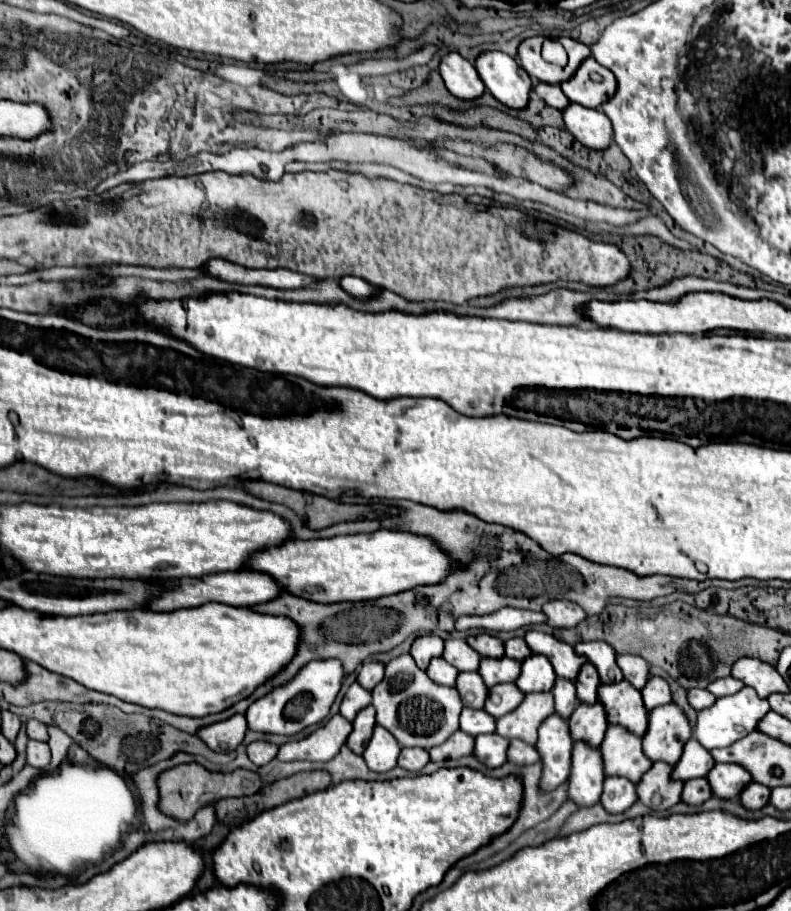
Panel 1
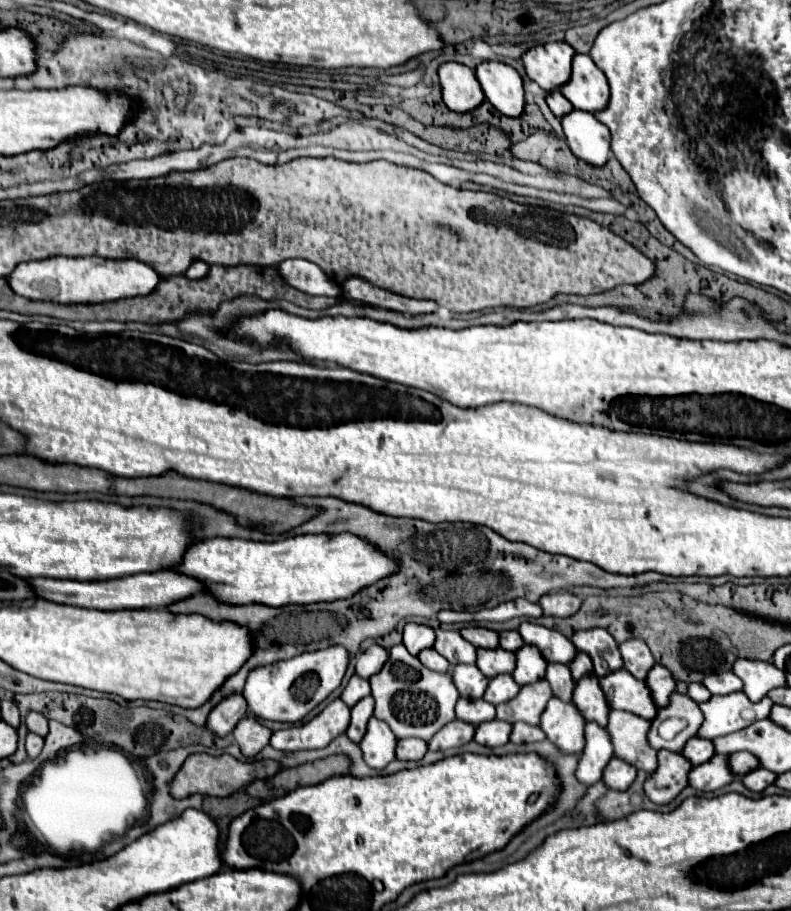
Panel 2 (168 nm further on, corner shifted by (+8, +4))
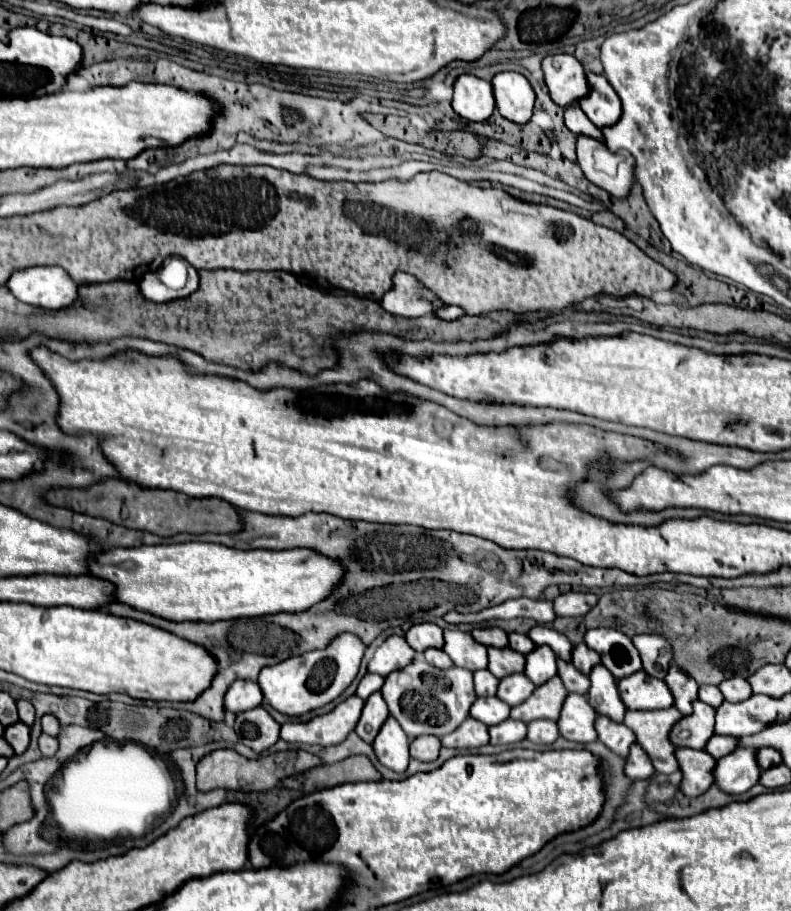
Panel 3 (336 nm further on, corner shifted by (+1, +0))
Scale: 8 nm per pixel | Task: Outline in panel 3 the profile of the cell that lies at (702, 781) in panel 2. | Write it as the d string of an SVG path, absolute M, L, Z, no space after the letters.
M737 747L733 753L721 757L715 767L715 783L725 793L745 793L759 781L759 775L757 749L753 747Z

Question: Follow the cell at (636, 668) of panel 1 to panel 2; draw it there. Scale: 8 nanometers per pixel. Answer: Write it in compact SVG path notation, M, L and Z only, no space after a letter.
M630 639L620 645L620 655L624 661L624 669L630 671L640 681L646 679L648 669L654 665L654 657L648 649L648 645L640 639Z

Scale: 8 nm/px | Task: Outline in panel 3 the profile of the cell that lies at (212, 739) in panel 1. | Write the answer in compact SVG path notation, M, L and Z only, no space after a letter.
M237 679L225 695L225 707L233 715L239 711L255 709L261 705L261 701L263 701L263 693L261 693L261 687L257 681Z

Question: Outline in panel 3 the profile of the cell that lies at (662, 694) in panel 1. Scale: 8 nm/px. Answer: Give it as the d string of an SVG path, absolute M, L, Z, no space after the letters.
M675 663L669 667L669 673L665 677L665 683L669 685L673 697L675 697L675 707L681 709L683 715L693 713L693 701L697 699L697 687L693 677L689 677L683 669L679 669Z

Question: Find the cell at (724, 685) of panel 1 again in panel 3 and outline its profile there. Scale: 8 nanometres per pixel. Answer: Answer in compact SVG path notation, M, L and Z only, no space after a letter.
M731 677L729 681L723 681L719 685L725 701L729 703L741 703L745 699L751 697L751 685L747 679L741 679L741 677Z

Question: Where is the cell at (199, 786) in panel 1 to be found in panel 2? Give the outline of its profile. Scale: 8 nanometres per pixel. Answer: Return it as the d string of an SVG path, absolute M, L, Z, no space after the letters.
M194 753L190 755L184 765L180 767L180 771L174 775L174 779L170 781L170 795L174 799L186 799L194 793L200 795L210 795L210 797L228 797L234 791L246 787L248 783L252 783L254 779L266 779L270 775L274 775L278 769L278 765L274 761L266 761L266 765L258 763L258 773L256 773L256 765L254 763L242 763L238 759L234 759L232 755L220 755L220 757L210 757L206 753Z

